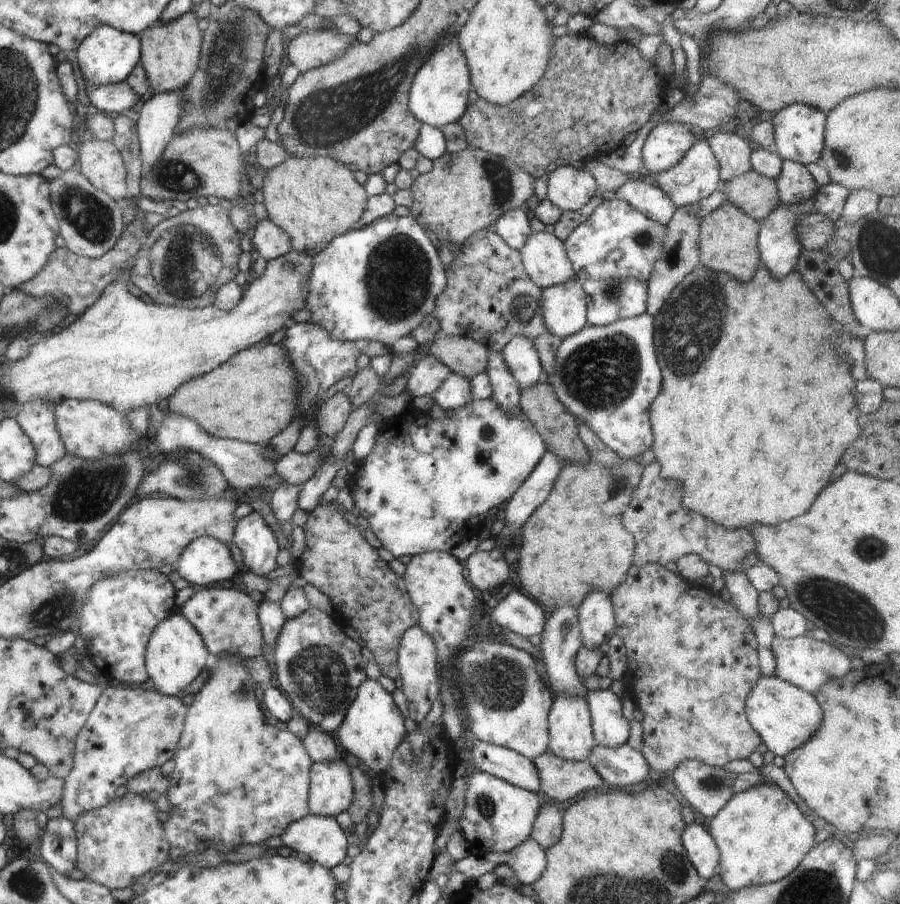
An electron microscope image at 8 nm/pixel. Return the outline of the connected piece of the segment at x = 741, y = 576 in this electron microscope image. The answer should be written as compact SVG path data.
M742 570L734 572L724 572L726 588L732 597L731 603L744 616L744 618L754 620L758 616L763 616L758 607L759 593L750 584L746 574Z

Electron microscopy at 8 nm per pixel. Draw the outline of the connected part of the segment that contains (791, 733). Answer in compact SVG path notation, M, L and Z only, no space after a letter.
M774 674L762 676L758 684L752 688L746 700L746 715L761 742L768 747L768 751L775 756L786 757L796 748L802 748L802 744L817 732L823 713L814 695L780 680Z

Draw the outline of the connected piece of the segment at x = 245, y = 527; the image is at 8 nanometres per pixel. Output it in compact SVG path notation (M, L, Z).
M253 510L236 523L232 546L242 552L242 563L246 564L245 572L266 574L276 570L276 560L280 549L274 532L260 515Z

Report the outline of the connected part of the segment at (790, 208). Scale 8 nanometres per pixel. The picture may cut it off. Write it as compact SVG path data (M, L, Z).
M810 203L781 204L759 222L759 254L761 266L767 267L774 277L782 279L795 271L803 247L796 228L801 212L813 211Z

